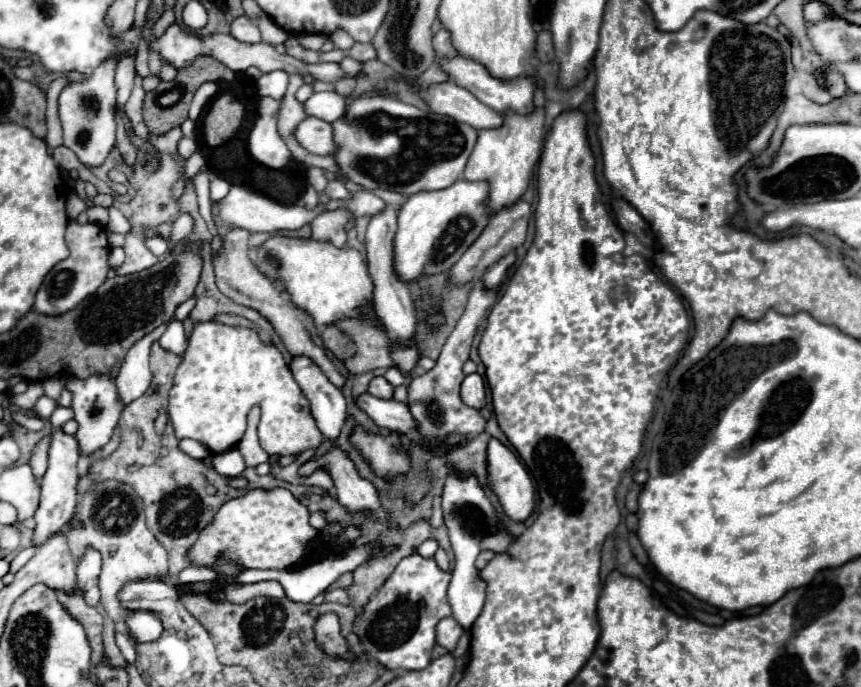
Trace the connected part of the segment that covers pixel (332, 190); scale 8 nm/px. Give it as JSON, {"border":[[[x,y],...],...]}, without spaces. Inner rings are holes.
{"border":[[[332,180],[328,182],[328,188],[326,188],[326,194],[328,198],[336,198],[336,200],[344,200],[344,198],[350,198],[350,190],[340,182],[340,180]]]}

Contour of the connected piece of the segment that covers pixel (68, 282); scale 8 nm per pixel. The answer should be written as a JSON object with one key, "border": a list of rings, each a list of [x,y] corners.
{"border":[[[70,222],[66,228],[66,244],[70,248],[70,256],[48,272],[48,276],[44,278],[44,282],[36,294],[34,310],[40,314],[46,314],[46,316],[60,316],[64,312],[70,312],[86,296],[94,294],[108,278],[110,244],[108,244],[106,232],[100,224]]]}

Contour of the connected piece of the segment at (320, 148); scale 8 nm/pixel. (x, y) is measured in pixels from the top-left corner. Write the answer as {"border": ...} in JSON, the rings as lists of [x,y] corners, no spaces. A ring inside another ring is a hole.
{"border":[[[306,118],[302,120],[296,130],[292,132],[296,142],[312,154],[332,154],[336,152],[336,144],[332,140],[332,126],[320,118]]]}

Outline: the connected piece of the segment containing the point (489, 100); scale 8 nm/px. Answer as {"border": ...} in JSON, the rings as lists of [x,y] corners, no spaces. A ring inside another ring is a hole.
{"border":[[[454,56],[454,58],[442,58],[440,60],[440,68],[450,76],[450,80],[462,88],[468,88],[468,92],[472,92],[482,104],[490,106],[492,110],[496,112],[502,112],[506,108],[512,108],[514,112],[520,112],[520,114],[528,114],[532,112],[532,96],[534,96],[534,84],[532,80],[528,78],[516,78],[516,80],[496,80],[488,74],[488,70],[474,62],[474,60],[468,60],[468,58],[462,58],[462,56]]]}

